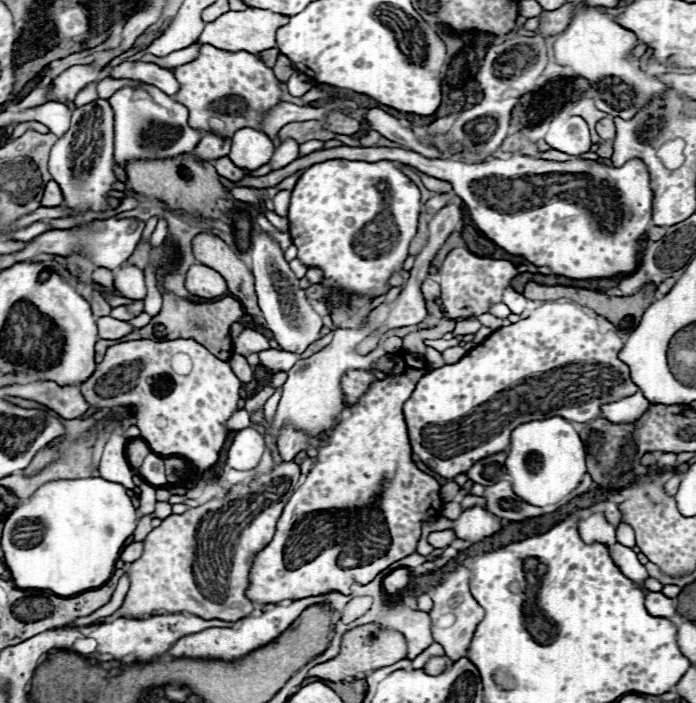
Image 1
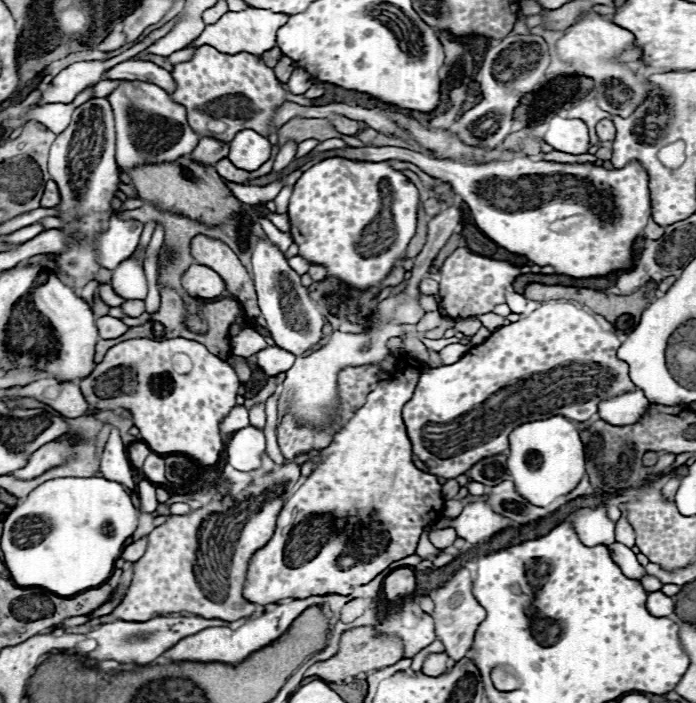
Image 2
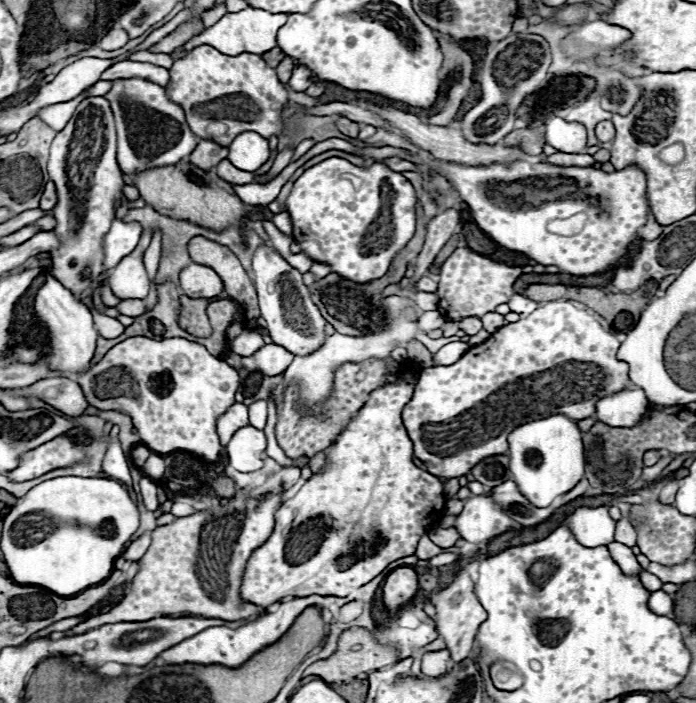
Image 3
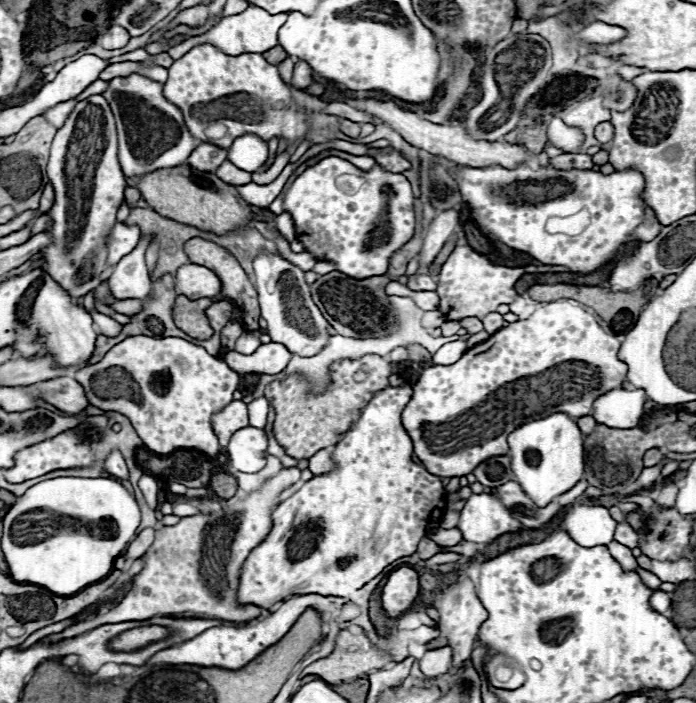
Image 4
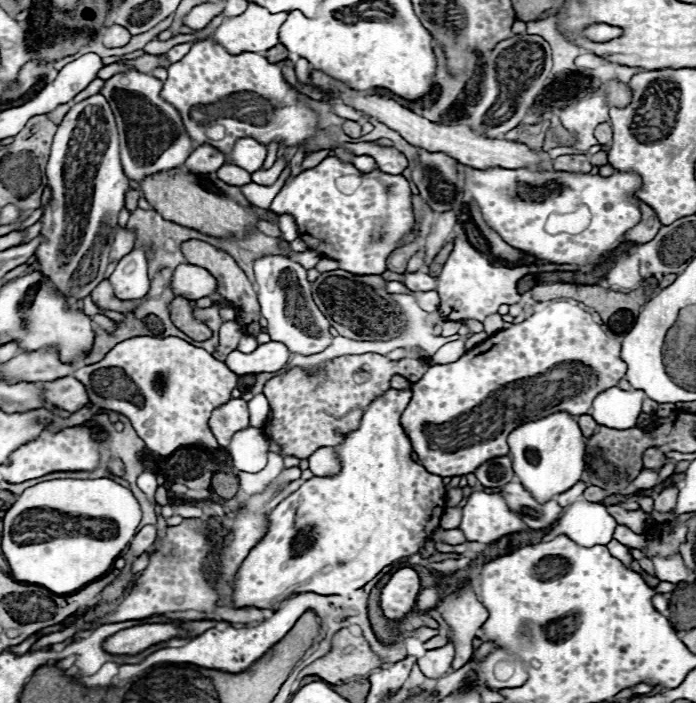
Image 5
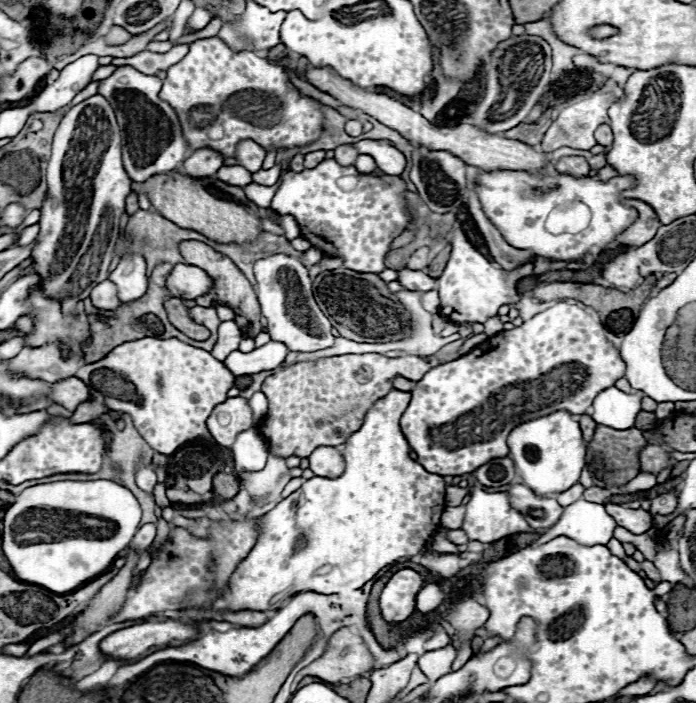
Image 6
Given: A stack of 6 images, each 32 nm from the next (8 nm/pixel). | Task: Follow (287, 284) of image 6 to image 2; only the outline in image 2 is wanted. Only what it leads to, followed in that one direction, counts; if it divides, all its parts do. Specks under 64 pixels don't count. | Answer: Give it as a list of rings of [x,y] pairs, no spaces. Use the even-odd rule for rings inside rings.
[[[260,240],[252,254],[252,270],[258,292],[258,304],[262,316],[268,322],[266,328],[270,328],[270,336],[274,338],[274,342],[296,356],[302,356],[304,352],[314,348],[324,338],[324,316],[316,310],[314,302],[308,296],[308,290],[300,282],[300,276],[288,266],[282,252],[268,240]]]

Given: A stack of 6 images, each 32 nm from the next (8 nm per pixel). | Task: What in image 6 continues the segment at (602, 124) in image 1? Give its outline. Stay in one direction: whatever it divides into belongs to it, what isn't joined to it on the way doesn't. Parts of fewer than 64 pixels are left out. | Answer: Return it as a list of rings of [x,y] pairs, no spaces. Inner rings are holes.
[[[602,124],[596,132],[594,132],[594,138],[596,138],[596,142],[600,144],[600,146],[610,146],[612,144],[612,130],[610,130],[610,126],[608,124]]]

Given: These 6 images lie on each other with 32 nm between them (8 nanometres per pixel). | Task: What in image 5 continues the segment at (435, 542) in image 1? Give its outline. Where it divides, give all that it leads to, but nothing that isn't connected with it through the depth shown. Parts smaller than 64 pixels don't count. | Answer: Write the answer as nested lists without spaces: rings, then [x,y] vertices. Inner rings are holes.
[[[438,528],[438,530],[434,532],[432,540],[444,540],[444,542],[448,542],[448,544],[464,544],[464,542],[466,542],[464,532],[460,532],[458,528],[454,528],[454,530],[442,530],[442,528]]]

